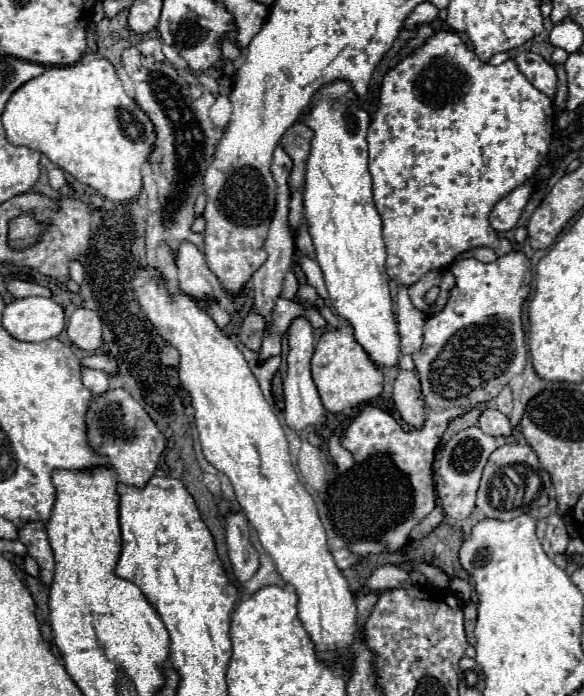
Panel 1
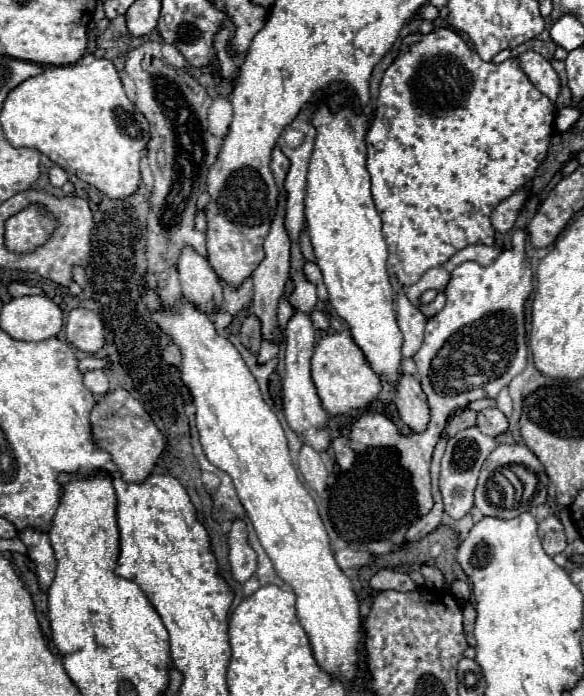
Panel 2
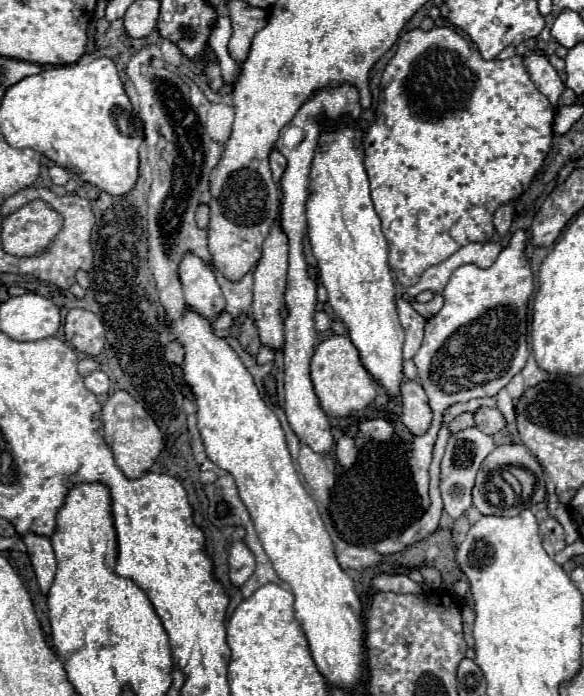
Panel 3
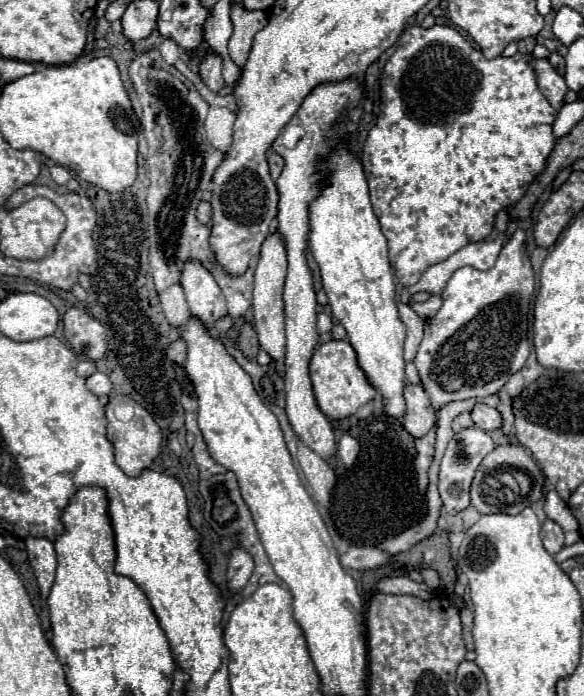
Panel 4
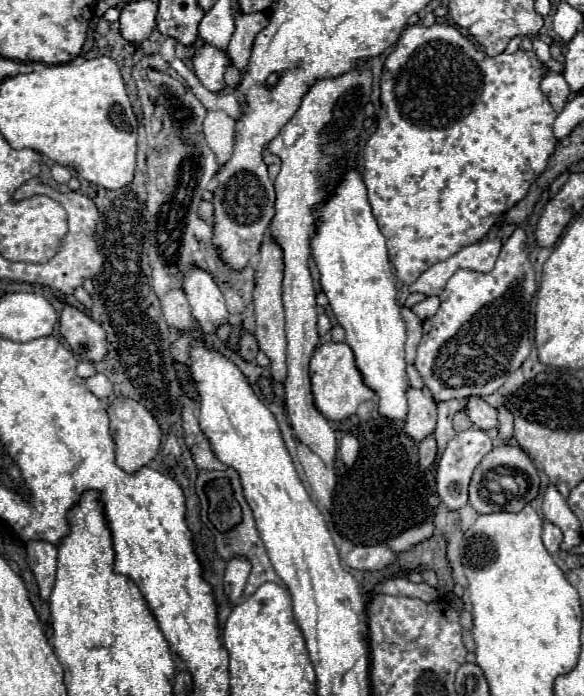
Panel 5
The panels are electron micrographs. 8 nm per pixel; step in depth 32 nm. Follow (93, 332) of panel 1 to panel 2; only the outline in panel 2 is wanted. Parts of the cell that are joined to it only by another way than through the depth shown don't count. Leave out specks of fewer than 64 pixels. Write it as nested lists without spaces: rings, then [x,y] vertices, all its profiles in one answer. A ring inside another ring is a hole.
[[[72,310],[66,320],[66,338],[74,348],[86,354],[96,354],[104,346],[102,320],[96,312]]]

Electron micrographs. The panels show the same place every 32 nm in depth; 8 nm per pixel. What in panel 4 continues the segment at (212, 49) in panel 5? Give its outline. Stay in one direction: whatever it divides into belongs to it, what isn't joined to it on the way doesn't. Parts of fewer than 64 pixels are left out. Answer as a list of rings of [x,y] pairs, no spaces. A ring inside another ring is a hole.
[[[212,50],[206,52],[198,62],[198,74],[200,74],[202,82],[212,92],[218,92],[224,86],[224,80],[222,80],[222,58]]]

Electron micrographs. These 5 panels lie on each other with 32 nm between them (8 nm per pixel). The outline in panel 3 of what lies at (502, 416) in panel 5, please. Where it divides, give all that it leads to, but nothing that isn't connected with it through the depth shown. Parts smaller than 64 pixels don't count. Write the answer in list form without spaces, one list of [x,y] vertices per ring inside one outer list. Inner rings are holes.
[[[500,390],[496,398],[498,398],[498,410],[504,414],[504,418],[508,420],[508,424],[514,422],[514,404],[512,404],[510,394],[506,390]]]

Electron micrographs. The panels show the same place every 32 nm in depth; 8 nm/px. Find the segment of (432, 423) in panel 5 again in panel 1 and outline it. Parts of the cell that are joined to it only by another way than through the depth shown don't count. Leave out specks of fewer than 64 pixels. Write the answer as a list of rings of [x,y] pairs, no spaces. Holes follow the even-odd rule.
[[[400,370],[398,378],[394,380],[394,394],[392,400],[402,416],[402,420],[408,426],[422,428],[426,420],[426,408],[424,408],[424,396],[420,390],[418,376],[414,372]]]

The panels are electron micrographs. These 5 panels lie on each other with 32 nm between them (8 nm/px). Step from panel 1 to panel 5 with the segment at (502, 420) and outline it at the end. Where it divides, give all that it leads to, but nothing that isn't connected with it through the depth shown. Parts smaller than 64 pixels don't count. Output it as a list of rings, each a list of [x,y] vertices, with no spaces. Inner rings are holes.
[[[470,396],[466,398],[466,408],[464,412],[468,414],[468,418],[472,420],[472,424],[480,430],[488,430],[488,428],[496,428],[498,424],[498,410],[492,408],[490,404],[486,404],[482,398],[478,396]]]

